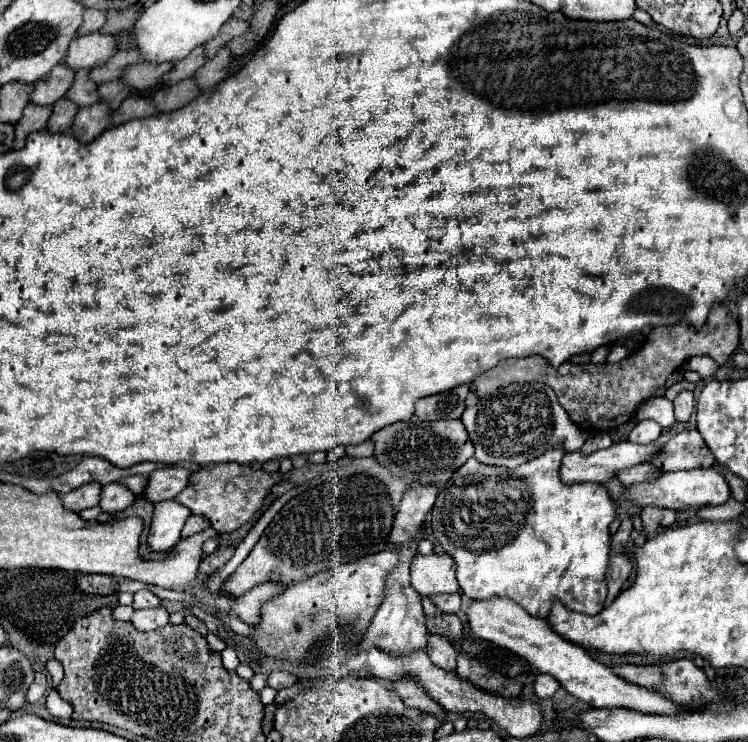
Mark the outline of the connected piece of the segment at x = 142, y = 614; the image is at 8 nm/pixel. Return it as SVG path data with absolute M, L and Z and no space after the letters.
M158 606L158 608L144 608L144 610L136 610L134 616L132 616L132 624L146 632L146 630L154 630L154 628L160 628L160 626L166 626L168 624L168 610Z

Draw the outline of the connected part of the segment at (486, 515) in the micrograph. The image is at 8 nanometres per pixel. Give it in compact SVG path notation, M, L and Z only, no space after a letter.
M556 444L536 460L514 470L486 466L470 458L440 490L432 508L430 526L436 540L456 560L456 578L462 594L472 600L510 598L536 618L546 618L556 600L568 610L588 616L602 610L608 592L606 570L610 566L608 528L616 518L618 506L602 484L564 484L560 480L560 466L566 454L562 444Z

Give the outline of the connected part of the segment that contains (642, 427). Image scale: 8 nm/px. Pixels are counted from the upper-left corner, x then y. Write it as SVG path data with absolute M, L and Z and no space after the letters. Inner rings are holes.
M642 420L634 426L634 430L630 432L628 440L634 444L652 444L654 440L658 440L662 434L662 426L654 420Z

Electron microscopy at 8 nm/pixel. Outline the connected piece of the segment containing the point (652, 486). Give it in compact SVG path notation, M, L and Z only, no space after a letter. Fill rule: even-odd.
M710 468L710 470L682 470L682 472L670 472L662 474L658 480L638 484L634 488L626 490L626 496L640 506L666 506L672 510L700 510L704 506L722 506L732 498L730 486L726 482L726 476L722 470Z

